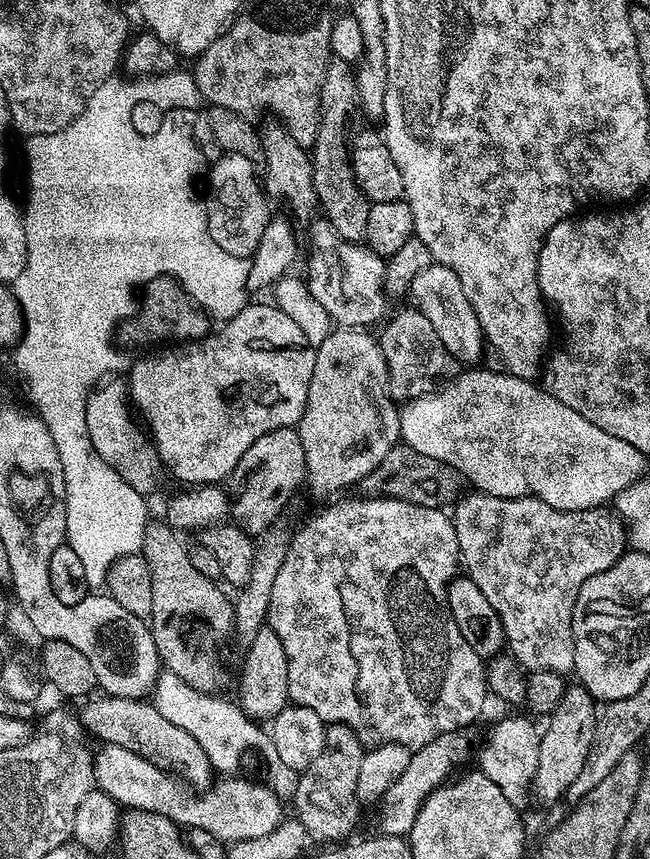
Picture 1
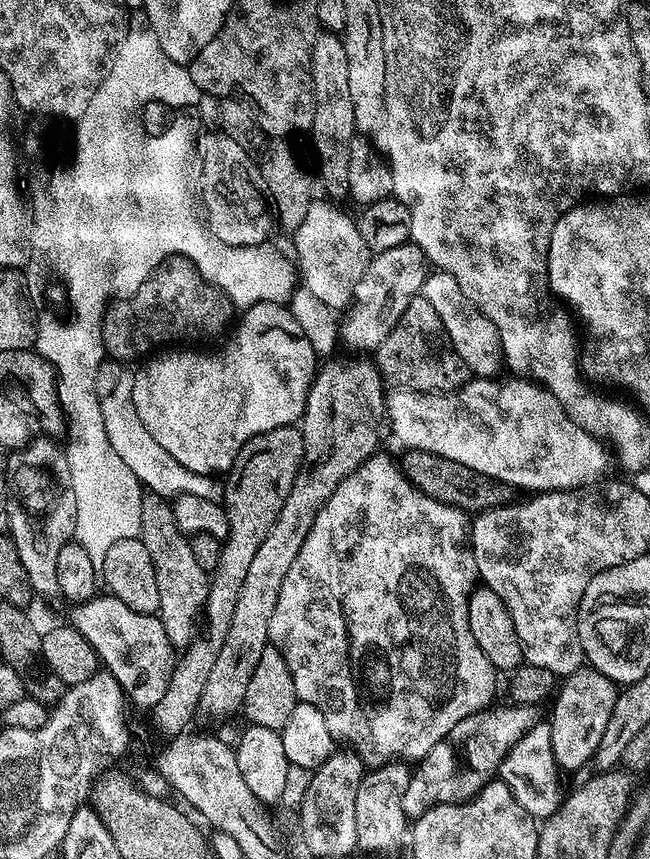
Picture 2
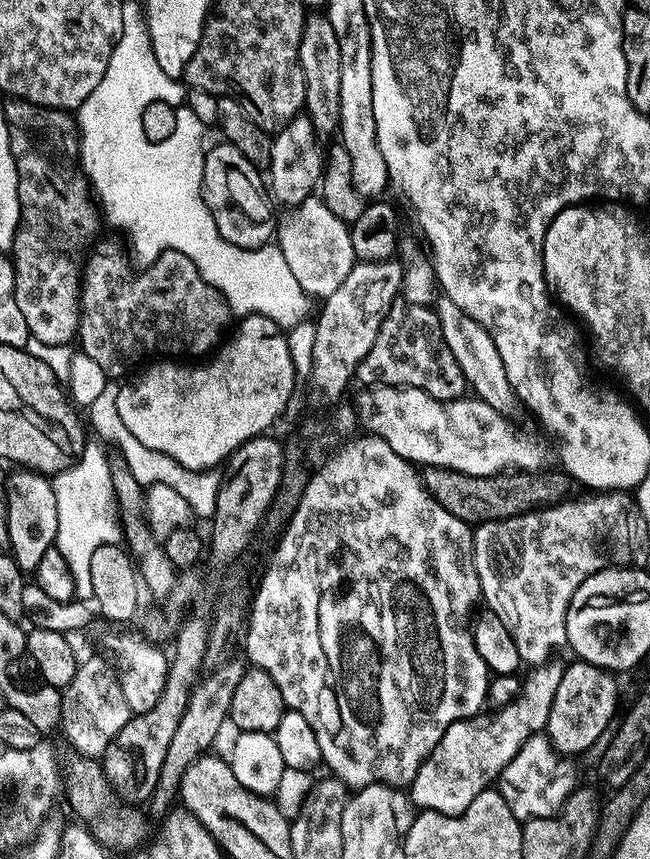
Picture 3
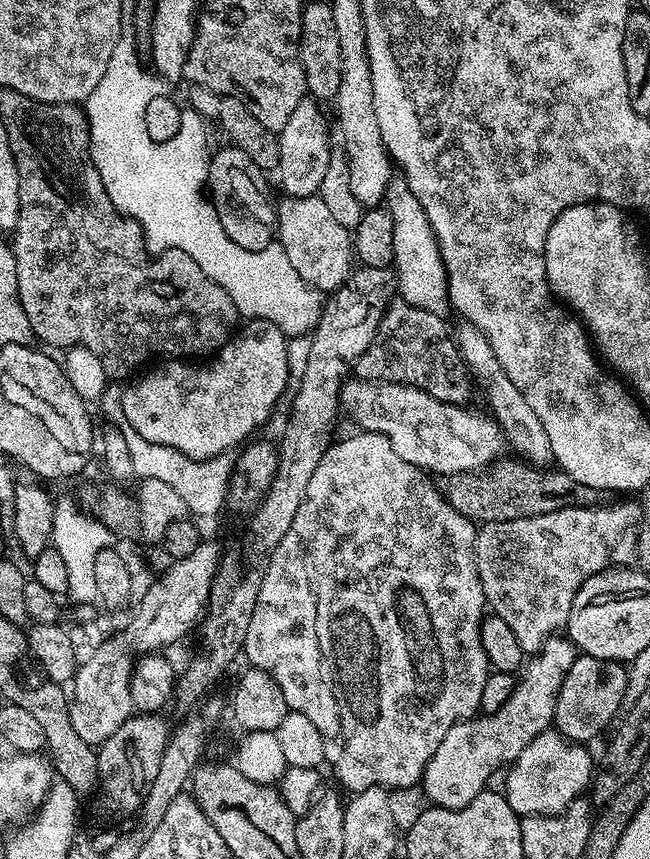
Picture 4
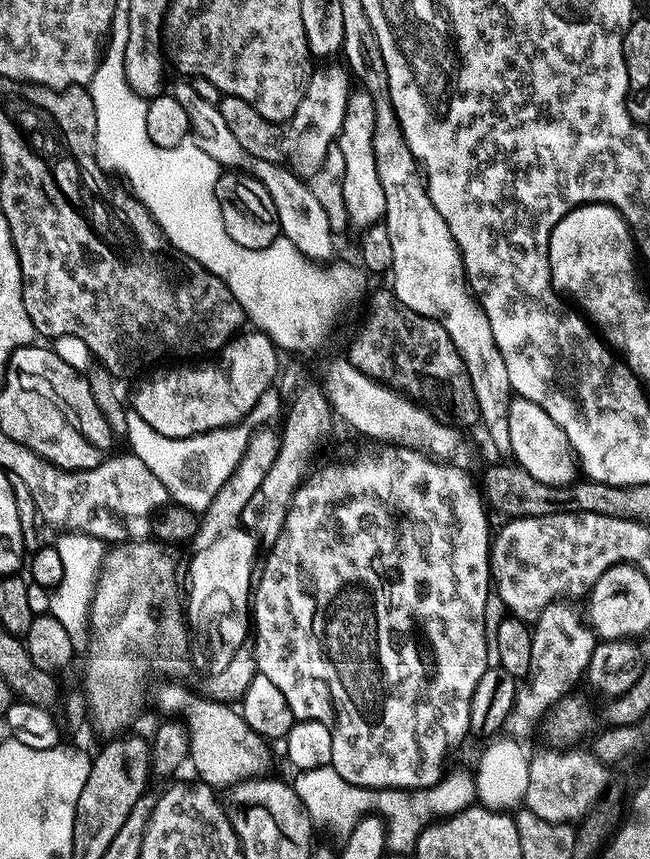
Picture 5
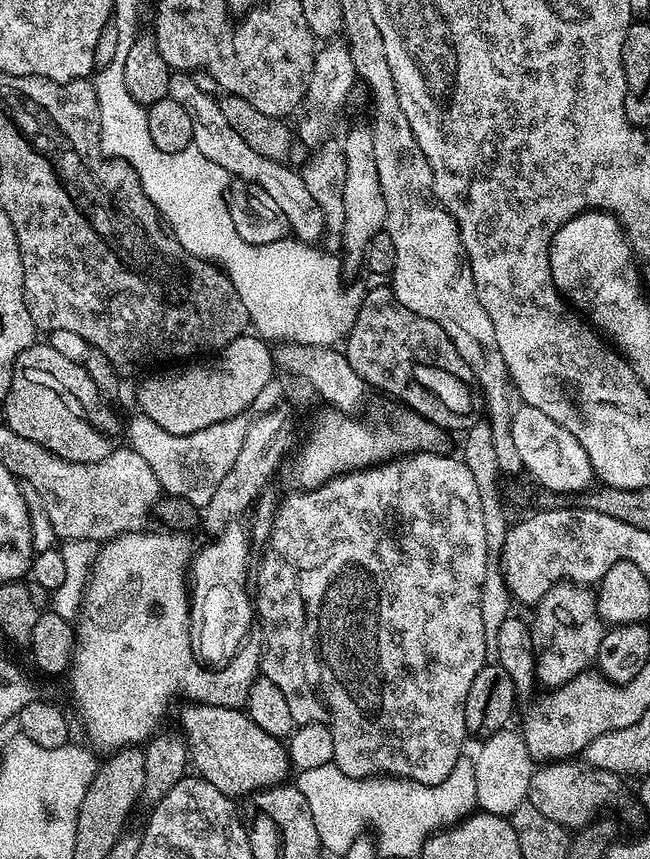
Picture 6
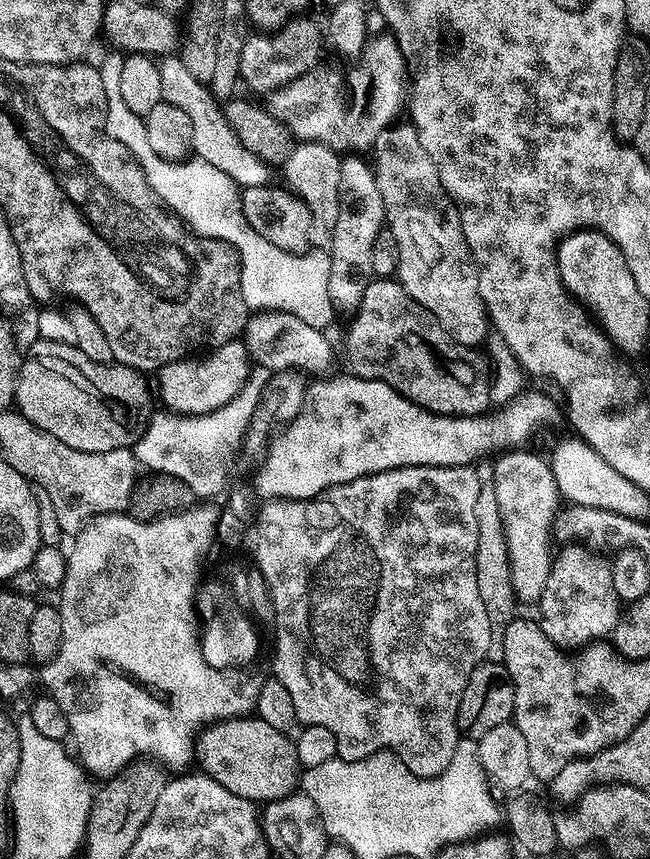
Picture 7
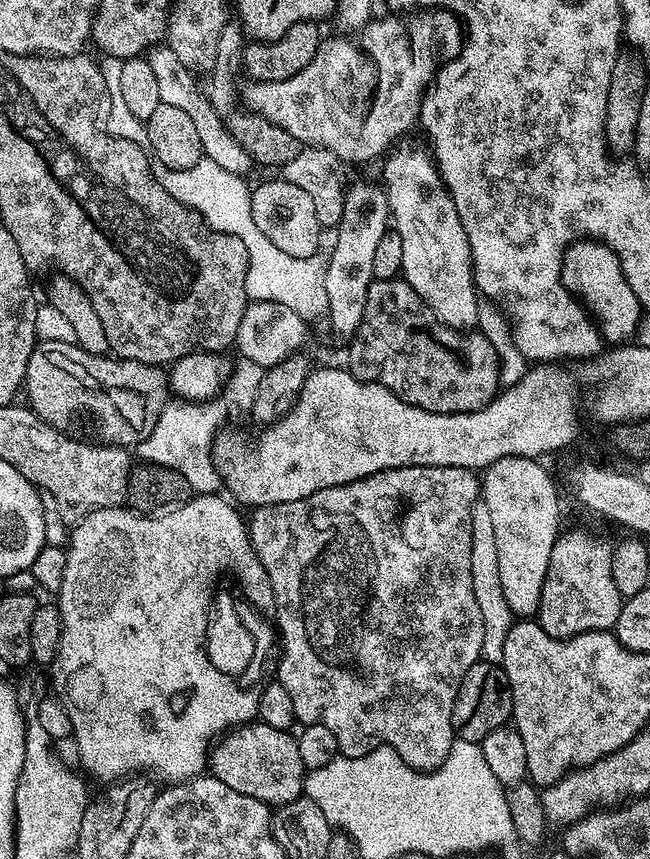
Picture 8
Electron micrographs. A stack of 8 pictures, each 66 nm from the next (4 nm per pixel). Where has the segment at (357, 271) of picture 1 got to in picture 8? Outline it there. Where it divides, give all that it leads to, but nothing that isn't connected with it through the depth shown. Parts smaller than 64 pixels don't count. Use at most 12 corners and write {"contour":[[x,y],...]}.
{"contour":[[167,46],[146,59],[160,103],[193,120],[201,153],[222,170],[253,171],[209,93]]}

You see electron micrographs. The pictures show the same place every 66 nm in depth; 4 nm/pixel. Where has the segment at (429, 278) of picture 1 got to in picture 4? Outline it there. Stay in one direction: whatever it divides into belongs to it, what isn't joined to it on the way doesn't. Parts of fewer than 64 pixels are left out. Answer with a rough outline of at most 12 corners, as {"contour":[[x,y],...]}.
{"contour":[[454,332],[469,373],[484,387],[507,443],[533,465],[553,459],[552,439],[510,382],[486,337]]}

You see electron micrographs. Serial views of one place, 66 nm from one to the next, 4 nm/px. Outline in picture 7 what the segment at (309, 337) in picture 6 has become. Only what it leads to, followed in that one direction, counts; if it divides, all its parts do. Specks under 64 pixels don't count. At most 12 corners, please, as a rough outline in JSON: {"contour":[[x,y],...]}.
{"contour":[[236,226],[249,309],[327,329],[327,251],[287,252]]}

